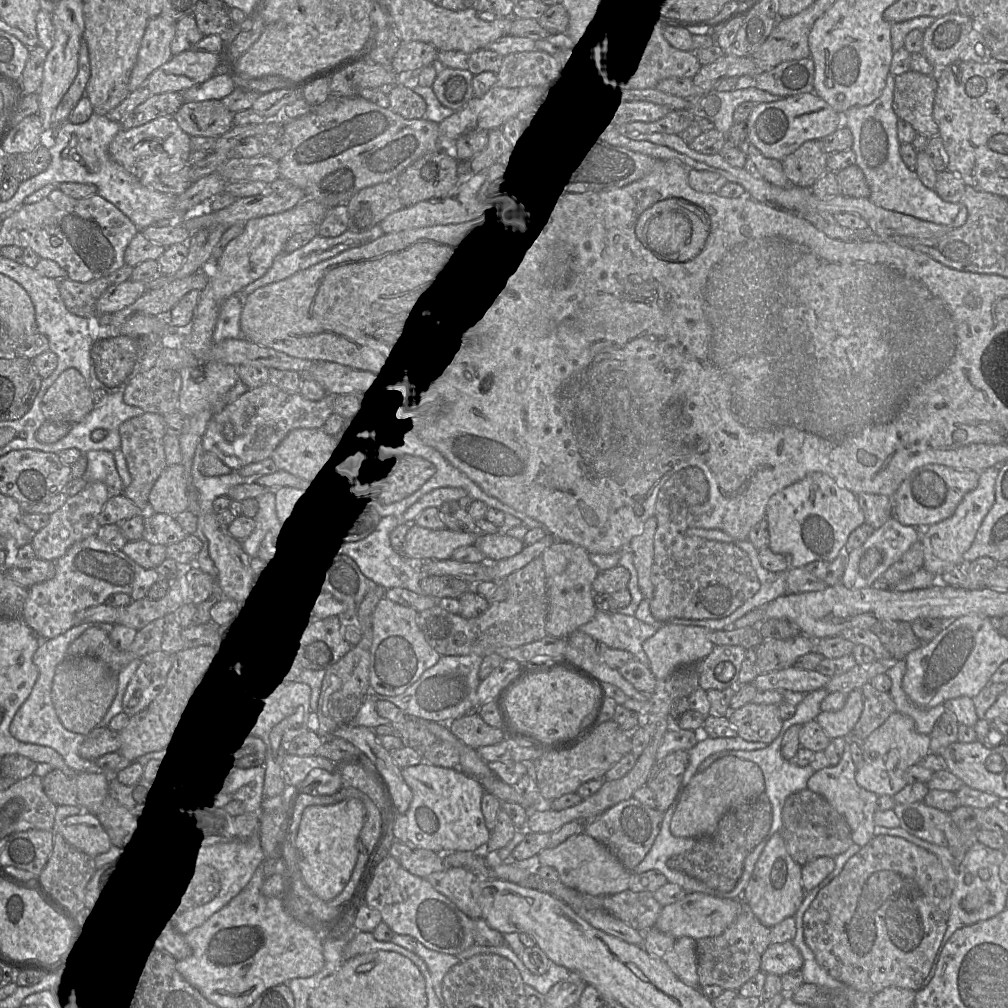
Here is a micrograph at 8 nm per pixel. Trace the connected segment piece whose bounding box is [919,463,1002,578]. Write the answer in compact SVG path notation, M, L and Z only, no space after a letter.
M1002 463L990 467L980 473L977 487L964 496L955 512L949 518L928 527L919 529L922 535L921 541L924 548L923 567L928 572L939 578L945 571L954 569L965 563L964 554L971 547L979 527L995 502L995 482L1001 464Z

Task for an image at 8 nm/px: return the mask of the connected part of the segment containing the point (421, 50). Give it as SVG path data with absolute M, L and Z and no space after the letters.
M421 41L402 42L391 64L396 75L437 64L438 50Z

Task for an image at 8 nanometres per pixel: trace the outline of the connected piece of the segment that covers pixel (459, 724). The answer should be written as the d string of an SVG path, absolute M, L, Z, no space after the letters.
M477 711L450 721L448 727L457 738L474 749L498 744L505 739L502 731L485 723Z

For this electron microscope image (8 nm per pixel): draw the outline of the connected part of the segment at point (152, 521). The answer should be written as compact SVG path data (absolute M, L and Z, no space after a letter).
M145 513L142 538L151 544L168 546L184 540L188 535L175 521L166 514Z

